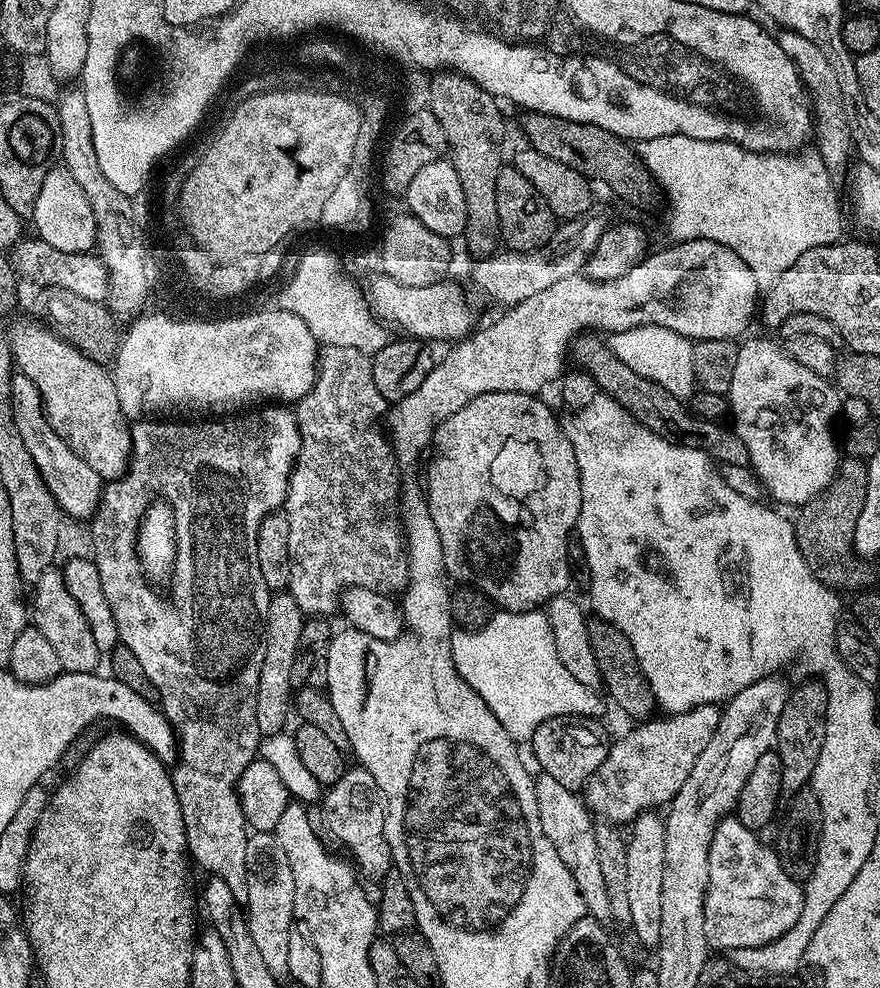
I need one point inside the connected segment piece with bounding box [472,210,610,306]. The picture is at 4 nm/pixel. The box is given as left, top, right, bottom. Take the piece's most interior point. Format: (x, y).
(508, 277)

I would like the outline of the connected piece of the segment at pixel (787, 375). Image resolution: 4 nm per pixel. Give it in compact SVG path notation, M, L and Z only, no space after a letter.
M747 340L738 347L734 382L730 382L730 390L726 393L731 423L738 438L742 438L746 446L748 464L764 485L765 493L769 497L772 495L777 500L777 505L806 505L831 485L842 461L842 448L838 440L836 444L836 432L832 429L836 420L838 424L838 417L842 412L841 393L825 377L814 374L814 370L799 364L774 341Z

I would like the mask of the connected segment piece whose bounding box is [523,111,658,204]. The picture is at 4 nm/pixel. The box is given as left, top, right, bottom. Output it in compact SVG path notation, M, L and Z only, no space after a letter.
M525 111L523 116L527 147L538 150L538 154L546 154L546 158L554 158L562 162L562 166L570 166L570 170L578 170L578 174L587 176L589 181L601 180L609 184L622 199L632 204L648 204L655 198L656 192L658 196L658 185L648 175L637 149L621 136L610 134L610 130L602 130L602 126L570 122L570 118L558 118L541 112Z

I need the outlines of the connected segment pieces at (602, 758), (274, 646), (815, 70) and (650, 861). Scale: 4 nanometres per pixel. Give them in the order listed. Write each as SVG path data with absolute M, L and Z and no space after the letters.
M580 716L552 717L542 722L530 741L532 752L540 763L539 771L550 774L550 778L555 778L562 786L573 790L583 789L594 770L598 770L598 766L602 766L608 757L610 739L600 723L599 719Z
M280 590L275 593L269 599L268 602L268 623L264 625L264 657L262 658L262 674L258 674L258 694L256 695L256 717L258 718L258 730L260 731L261 737L273 736L279 732L285 731L286 725L284 724L288 720L288 712L290 716L290 709L294 704L294 689L290 682L290 670L294 666L294 654L298 654L298 638L302 634L302 626L304 625L306 617L304 611L298 606L298 602L294 602L294 598L286 590Z
M780 30L775 33L778 46L786 50L786 54L796 63L796 69L800 75L800 81L814 105L815 115L818 117L818 131L814 136L815 151L818 153L820 163L824 168L828 167L832 172L849 171L848 163L854 160L854 149L852 147L852 131L846 118L846 110L842 106L842 90L838 90L838 77L830 67L830 58L810 42L802 32L791 32Z
M649 810L643 812L631 821L632 836L627 837L626 850L626 891L630 902L630 931L652 950L659 949L660 935L662 934L662 874L664 873L664 821L665 817L659 811Z

